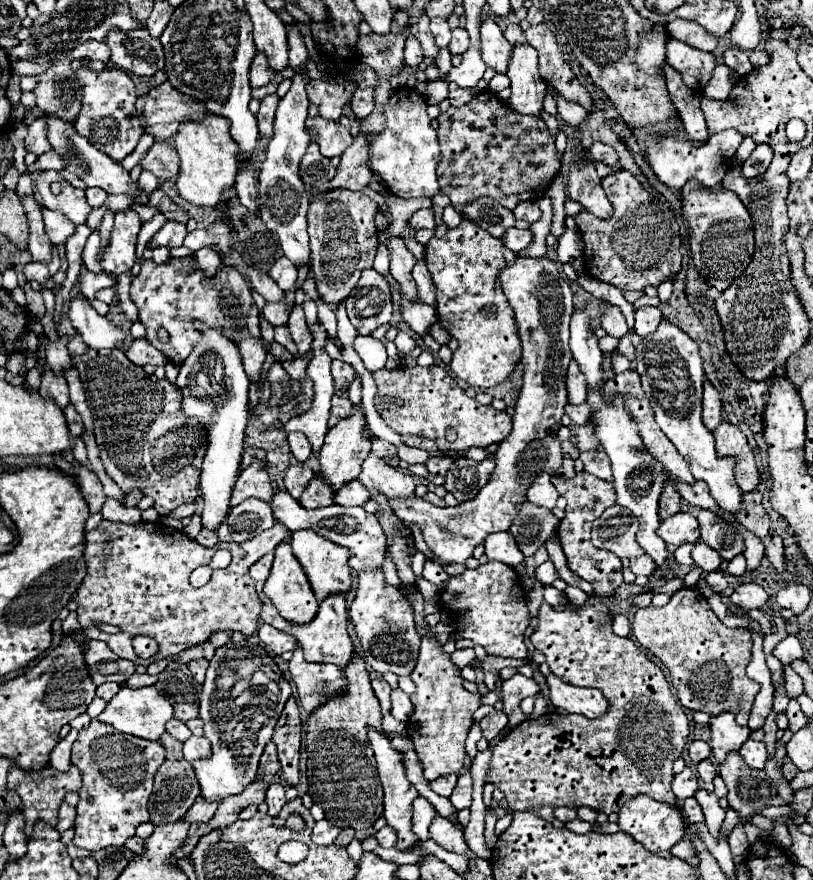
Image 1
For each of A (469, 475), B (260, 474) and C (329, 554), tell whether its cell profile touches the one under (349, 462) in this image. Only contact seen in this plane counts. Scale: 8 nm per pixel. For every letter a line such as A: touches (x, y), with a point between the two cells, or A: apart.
A: apart
B: apart
C: apart

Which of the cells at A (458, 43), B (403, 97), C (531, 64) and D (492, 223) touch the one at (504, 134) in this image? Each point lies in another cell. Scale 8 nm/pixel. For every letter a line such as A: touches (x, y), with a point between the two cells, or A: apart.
A: apart
B: touches (439, 160)
C: touches (519, 112)
D: touches (489, 197)

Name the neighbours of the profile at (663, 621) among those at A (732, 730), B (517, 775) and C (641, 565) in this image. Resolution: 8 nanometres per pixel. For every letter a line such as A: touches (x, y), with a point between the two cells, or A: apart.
A: touches (732, 714)
B: touches (671, 687)
C: apart

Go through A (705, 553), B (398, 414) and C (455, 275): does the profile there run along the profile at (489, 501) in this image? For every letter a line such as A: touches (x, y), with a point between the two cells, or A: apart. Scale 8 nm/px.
A: apart
B: touches (509, 432)
C: touches (512, 310)

